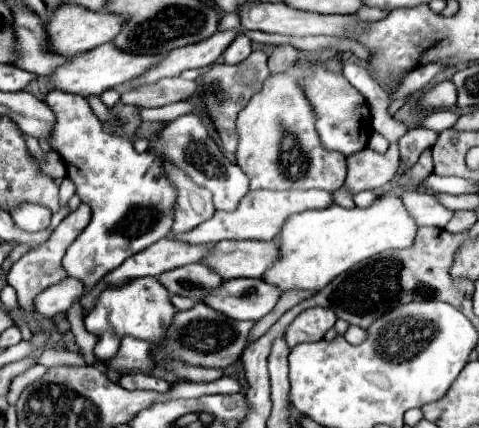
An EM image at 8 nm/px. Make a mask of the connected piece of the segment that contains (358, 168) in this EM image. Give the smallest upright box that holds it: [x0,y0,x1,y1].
[346,144,400,194]

